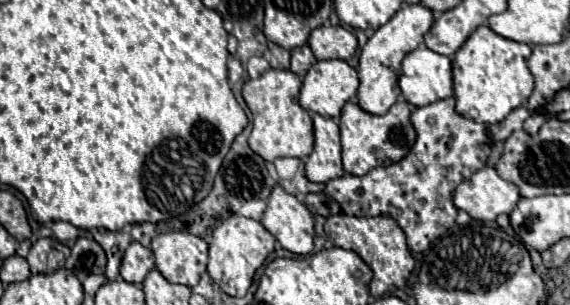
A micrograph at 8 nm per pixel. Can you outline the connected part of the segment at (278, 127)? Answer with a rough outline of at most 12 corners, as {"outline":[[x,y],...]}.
{"outline":[[268,69],[242,87],[250,149],[266,161],[314,147],[302,79]]}

